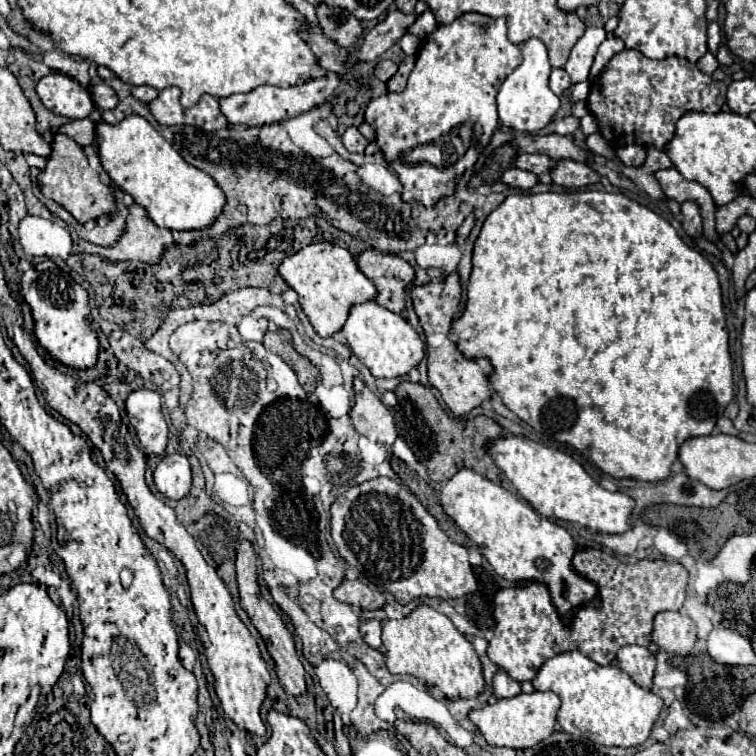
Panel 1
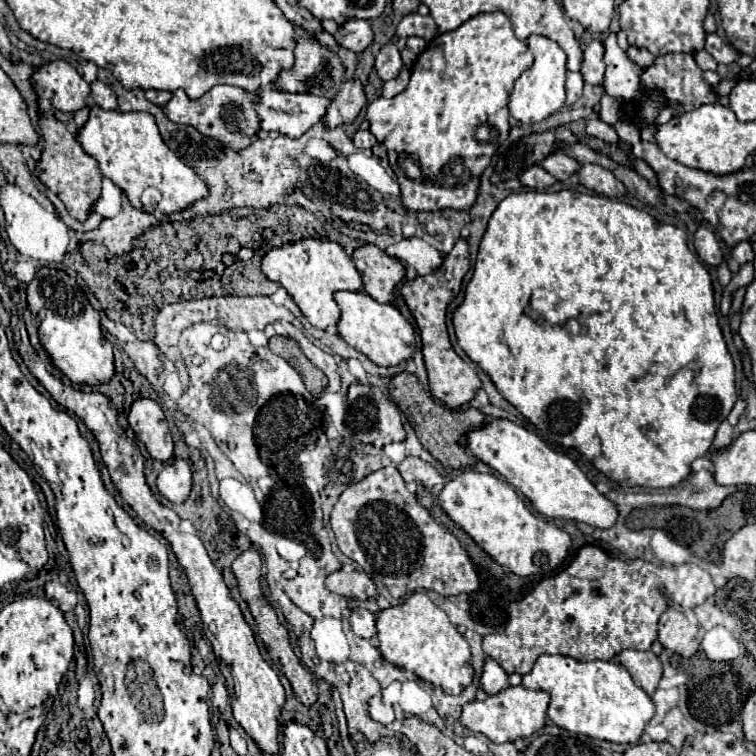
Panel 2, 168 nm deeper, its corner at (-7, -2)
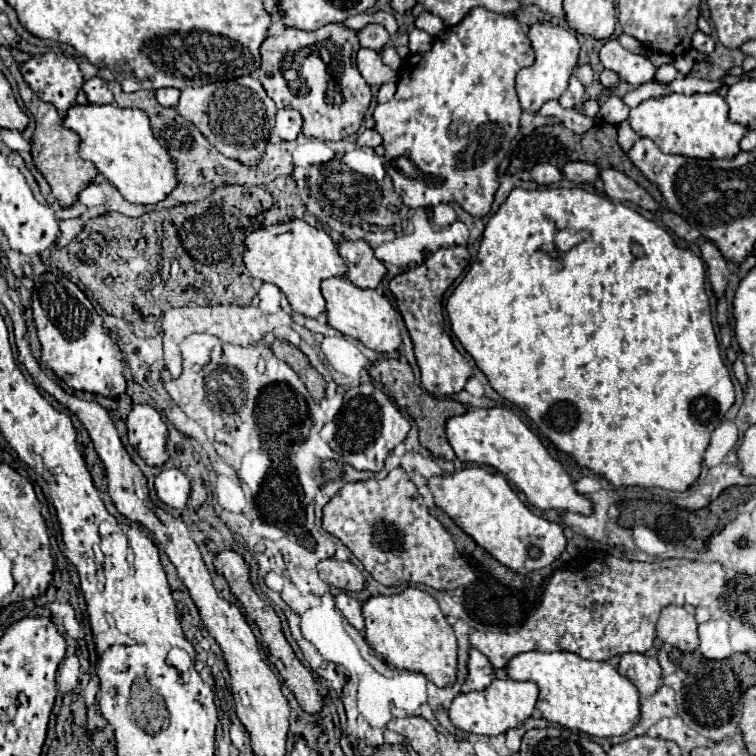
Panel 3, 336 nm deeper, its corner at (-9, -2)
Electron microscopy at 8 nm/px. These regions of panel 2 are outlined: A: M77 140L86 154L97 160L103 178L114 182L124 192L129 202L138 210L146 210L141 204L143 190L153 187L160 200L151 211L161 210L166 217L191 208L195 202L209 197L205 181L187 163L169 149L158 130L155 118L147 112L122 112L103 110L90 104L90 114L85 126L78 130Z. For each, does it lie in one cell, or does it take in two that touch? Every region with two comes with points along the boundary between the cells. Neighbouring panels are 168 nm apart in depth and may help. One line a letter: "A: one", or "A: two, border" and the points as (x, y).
A: one

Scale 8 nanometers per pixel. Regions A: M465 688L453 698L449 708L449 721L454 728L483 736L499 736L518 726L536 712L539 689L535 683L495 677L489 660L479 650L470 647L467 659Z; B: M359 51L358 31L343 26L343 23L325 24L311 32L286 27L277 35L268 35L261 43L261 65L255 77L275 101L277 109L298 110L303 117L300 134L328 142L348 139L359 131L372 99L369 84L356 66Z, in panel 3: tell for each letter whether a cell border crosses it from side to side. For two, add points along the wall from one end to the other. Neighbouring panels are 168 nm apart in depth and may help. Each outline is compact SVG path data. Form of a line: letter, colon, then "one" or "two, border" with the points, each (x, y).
A: two, border (495, 679), (480, 690), (465, 689)
B: one

